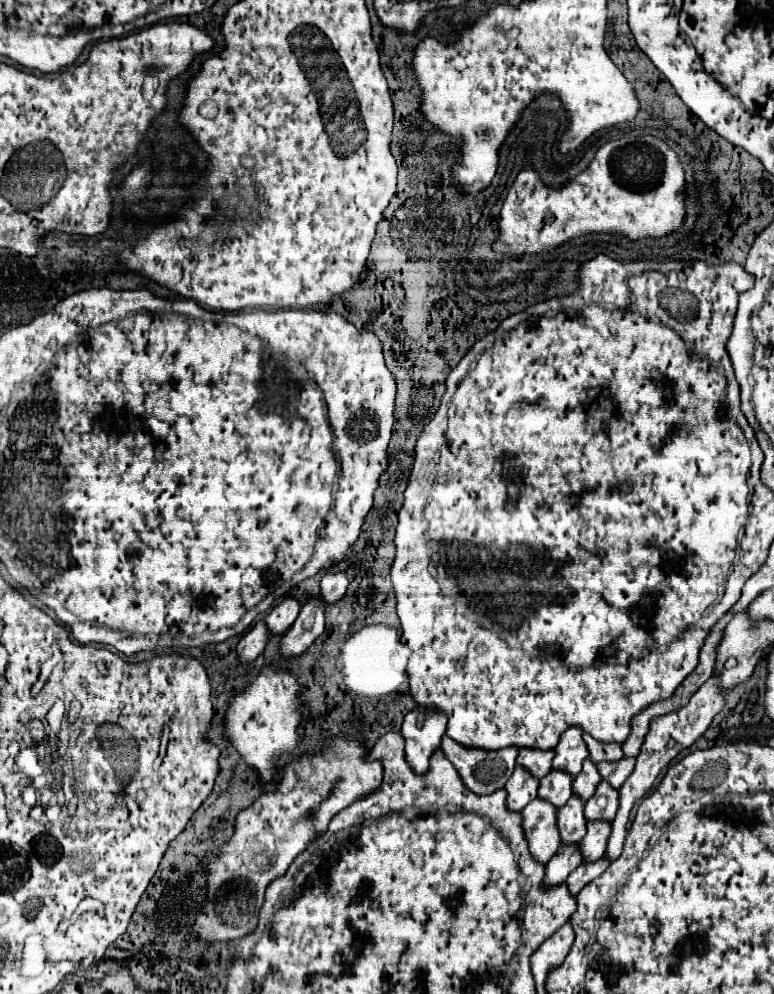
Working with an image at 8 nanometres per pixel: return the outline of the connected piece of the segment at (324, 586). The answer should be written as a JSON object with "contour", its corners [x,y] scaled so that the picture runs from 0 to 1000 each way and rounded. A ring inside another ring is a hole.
{"contour":[[[426,572],[416,585],[413,585],[413,599],[421,607],[434,607],[437,603],[444,601],[450,593],[450,580],[444,572]]]}

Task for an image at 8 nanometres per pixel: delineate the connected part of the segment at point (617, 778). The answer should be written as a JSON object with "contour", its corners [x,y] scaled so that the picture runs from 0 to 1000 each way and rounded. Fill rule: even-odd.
{"contour":[[[804,762],[801,766],[780,766],[778,770],[770,770],[778,784],[783,784],[793,794],[801,794],[801,790],[811,784],[811,780],[819,774],[819,762]]]}

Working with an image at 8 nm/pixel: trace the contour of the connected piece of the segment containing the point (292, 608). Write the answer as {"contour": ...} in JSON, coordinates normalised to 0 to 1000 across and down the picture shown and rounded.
{"contour":[[[367,601],[346,619],[344,619],[344,629],[349,633],[349,637],[367,637],[377,631],[377,627],[382,625],[388,615],[388,607],[382,601]]]}

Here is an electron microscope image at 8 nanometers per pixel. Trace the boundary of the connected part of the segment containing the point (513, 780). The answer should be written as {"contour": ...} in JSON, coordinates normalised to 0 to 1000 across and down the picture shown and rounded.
{"contour":[[[664,774],[661,782],[654,788],[654,796],[656,812],[661,816],[674,816],[695,800],[695,786],[690,786],[680,774]]]}

